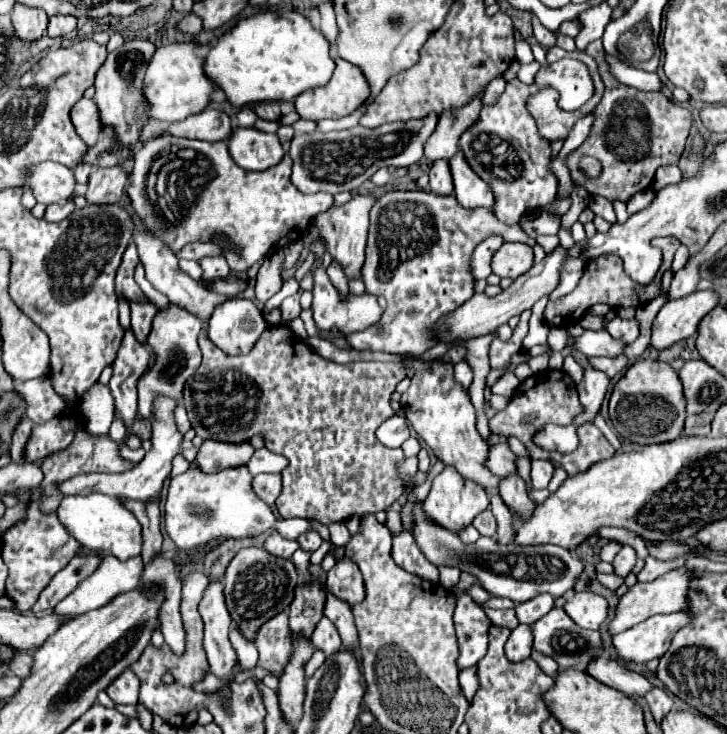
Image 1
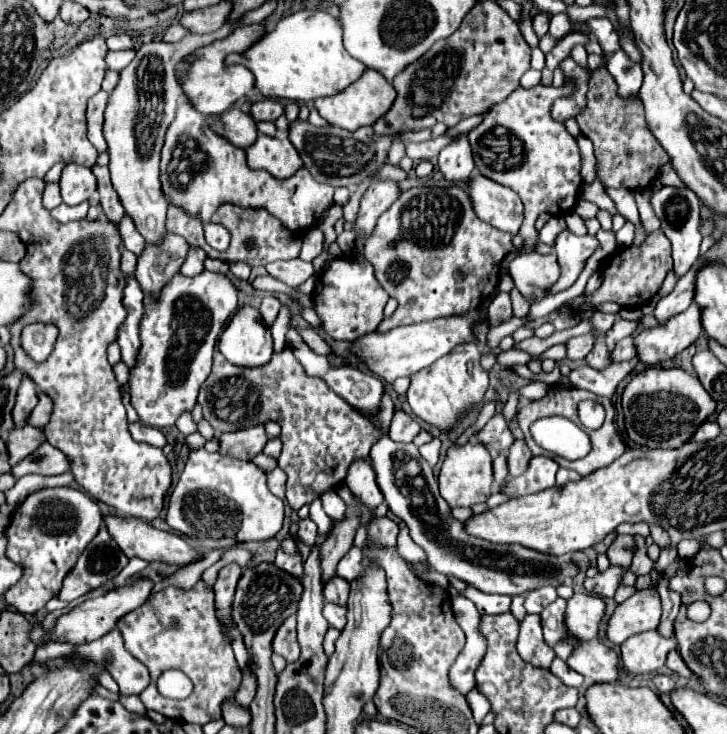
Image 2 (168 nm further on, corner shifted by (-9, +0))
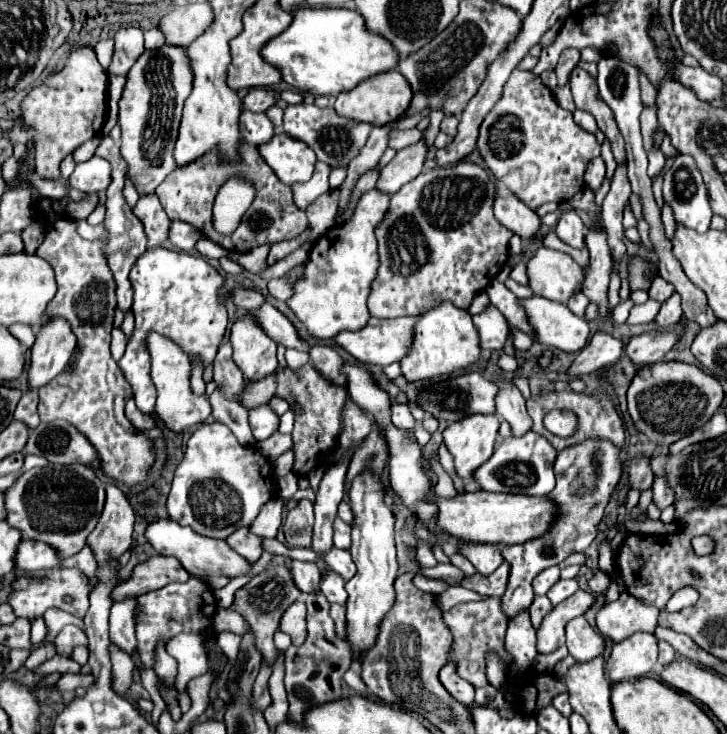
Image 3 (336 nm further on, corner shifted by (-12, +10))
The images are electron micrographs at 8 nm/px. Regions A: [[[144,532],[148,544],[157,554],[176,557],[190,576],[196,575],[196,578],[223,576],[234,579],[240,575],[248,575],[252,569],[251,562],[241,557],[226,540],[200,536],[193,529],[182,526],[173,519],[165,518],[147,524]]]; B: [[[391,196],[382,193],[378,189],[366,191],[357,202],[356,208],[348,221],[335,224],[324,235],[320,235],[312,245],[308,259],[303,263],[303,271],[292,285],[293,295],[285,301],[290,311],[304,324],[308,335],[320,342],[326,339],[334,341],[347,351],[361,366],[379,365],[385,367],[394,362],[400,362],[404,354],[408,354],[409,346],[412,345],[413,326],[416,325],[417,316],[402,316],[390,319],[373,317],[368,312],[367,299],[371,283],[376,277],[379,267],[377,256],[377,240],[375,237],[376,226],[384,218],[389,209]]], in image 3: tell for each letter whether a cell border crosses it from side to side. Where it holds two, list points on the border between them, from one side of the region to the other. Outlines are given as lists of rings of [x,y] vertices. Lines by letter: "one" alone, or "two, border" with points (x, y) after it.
A: one
B: two, border (371, 316), (360, 328), (342, 330), (333, 338)

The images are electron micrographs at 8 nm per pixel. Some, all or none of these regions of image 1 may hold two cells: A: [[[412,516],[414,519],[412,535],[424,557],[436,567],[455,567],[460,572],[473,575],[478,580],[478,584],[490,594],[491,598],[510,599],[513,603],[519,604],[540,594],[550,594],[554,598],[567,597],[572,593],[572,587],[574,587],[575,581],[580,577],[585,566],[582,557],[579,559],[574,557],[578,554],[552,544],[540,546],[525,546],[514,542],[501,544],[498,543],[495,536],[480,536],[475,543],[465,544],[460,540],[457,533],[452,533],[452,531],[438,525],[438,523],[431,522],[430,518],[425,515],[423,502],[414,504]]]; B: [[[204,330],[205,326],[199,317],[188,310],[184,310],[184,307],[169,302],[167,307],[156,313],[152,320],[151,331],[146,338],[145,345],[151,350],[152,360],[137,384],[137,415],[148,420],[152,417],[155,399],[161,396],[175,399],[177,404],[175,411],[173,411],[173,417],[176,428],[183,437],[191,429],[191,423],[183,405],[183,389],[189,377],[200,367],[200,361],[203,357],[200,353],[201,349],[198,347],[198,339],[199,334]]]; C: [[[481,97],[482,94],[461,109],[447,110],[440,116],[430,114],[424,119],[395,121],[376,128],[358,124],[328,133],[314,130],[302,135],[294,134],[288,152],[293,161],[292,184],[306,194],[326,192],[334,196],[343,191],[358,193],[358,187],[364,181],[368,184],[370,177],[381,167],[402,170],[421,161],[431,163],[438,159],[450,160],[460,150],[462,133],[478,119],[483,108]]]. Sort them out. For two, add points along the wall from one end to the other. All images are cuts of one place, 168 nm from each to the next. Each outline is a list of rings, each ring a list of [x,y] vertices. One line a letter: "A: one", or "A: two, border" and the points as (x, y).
A: one
B: one
C: two, border (438, 116), (435, 128), (423, 145), (424, 160)

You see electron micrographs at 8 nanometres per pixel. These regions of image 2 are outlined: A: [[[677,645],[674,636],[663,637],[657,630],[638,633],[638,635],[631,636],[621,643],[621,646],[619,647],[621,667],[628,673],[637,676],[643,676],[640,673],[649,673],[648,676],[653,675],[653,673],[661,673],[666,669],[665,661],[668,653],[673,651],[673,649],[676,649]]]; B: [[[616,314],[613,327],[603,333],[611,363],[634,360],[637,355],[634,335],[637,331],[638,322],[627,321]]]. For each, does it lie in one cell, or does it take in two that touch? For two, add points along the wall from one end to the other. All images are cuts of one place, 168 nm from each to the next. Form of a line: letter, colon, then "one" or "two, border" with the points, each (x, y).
A: one
B: two, border (633, 335), (625, 335), (621, 338), (615, 344), (611, 353)

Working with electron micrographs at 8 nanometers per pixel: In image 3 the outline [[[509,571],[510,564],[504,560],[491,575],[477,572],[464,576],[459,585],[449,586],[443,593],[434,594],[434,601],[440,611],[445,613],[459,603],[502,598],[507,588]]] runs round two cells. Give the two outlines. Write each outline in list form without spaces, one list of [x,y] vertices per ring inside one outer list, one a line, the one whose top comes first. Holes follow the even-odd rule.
[[[504,560],[500,567],[491,575],[475,573],[464,576],[459,585],[477,591],[477,594],[488,596],[489,598],[502,598],[507,588],[510,564]]]
[[[452,585],[446,588],[443,593],[434,594],[434,601],[443,613],[450,610],[452,606],[459,605],[459,603],[475,602],[485,599],[489,599],[489,597],[479,595],[477,591],[468,589],[463,585]]]

